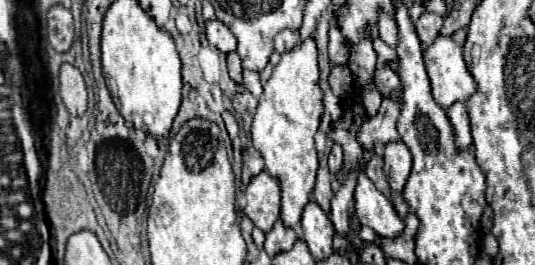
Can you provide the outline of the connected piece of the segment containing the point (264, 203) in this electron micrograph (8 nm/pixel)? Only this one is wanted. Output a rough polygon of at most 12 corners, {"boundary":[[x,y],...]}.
{"boundary":[[265,170],[245,192],[245,214],[263,232],[281,214],[281,186]]}

